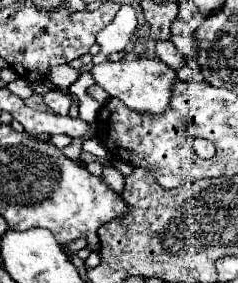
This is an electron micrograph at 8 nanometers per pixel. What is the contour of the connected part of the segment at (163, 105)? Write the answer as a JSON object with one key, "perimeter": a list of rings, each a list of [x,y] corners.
{"perimeter":[[[121,60],[121,62],[105,62],[91,68],[95,84],[105,88],[109,96],[119,98],[127,108],[141,114],[163,114],[169,108],[173,86],[179,80],[177,72],[169,68],[161,60]]]}

